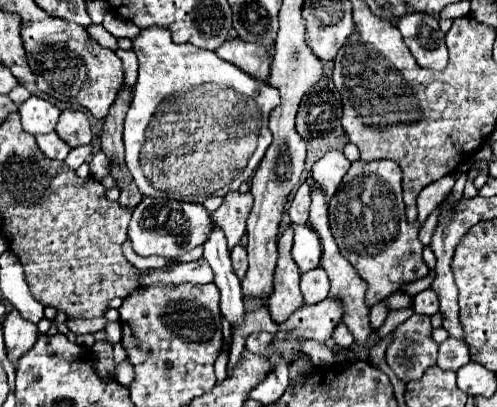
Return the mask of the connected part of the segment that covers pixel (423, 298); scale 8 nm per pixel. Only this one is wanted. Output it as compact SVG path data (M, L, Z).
M429 288L429 290L423 290L419 292L415 298L413 298L413 310L417 314L427 314L427 316L433 316L439 312L439 300L435 296L435 292Z

